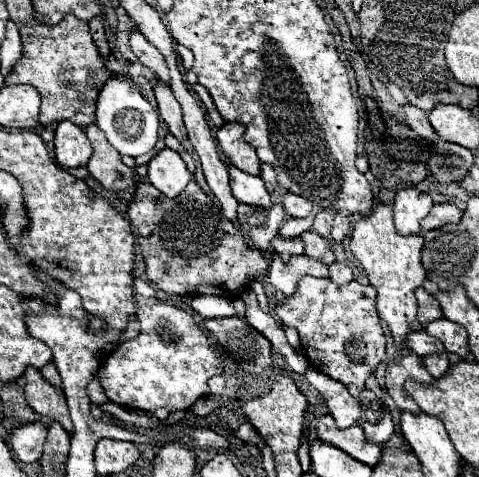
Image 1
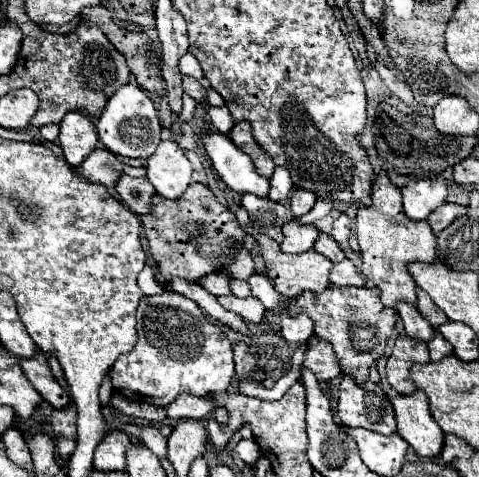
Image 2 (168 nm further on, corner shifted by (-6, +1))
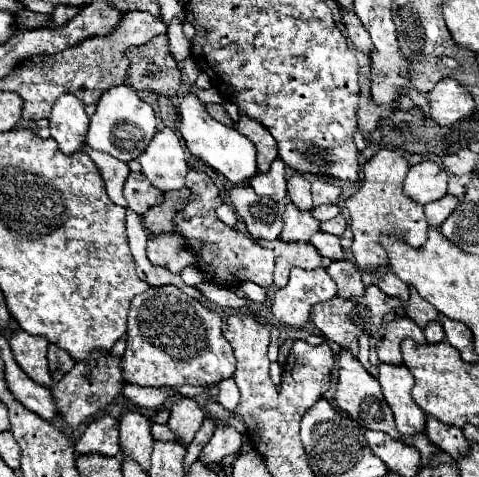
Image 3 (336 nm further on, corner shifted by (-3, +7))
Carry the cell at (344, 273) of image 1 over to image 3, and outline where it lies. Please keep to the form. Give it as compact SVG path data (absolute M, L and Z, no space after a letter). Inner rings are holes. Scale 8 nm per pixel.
M349 260L331 262L327 266L329 276L337 282L337 296L339 298L357 298L363 296L365 286L361 282L361 270L357 264Z

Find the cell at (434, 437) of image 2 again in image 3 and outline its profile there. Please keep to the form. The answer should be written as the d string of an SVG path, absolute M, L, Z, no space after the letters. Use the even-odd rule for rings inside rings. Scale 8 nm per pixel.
M379 364L377 380L381 384L381 392L393 410L397 430L403 436L417 434L425 428L425 414L411 398L413 376L405 368L405 364Z

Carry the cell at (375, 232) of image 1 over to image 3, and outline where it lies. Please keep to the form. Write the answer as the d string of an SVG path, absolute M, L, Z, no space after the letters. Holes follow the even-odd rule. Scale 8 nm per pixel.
M379 150L375 152L363 166L363 186L345 200L345 208L351 218L351 230L353 230L353 246L351 252L355 256L357 266L363 270L385 270L387 268L387 256L383 246L379 244L381 234L391 234L401 238L403 242L411 244L413 248L419 248L427 240L429 224L423 214L423 206L411 202L409 196L403 194L403 180L407 176L409 164L405 156L399 150Z

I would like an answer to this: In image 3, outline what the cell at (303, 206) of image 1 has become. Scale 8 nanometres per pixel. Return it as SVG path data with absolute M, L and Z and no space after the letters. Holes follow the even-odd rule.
M295 174L287 180L287 194L291 196L291 200L295 204L299 204L301 210L311 210L313 204L311 204L311 182L301 176L301 174Z

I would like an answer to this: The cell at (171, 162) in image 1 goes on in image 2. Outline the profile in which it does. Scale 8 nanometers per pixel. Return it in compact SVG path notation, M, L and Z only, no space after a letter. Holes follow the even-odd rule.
M162 140L146 164L146 176L164 198L178 198L190 186L192 164L174 140Z

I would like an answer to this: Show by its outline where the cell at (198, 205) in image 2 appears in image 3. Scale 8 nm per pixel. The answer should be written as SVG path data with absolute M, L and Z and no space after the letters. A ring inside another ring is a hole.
M187 188L175 190L175 192L165 192L165 200L143 216L143 224L149 230L149 234L159 236L165 232L175 232L173 218L185 206L189 194L191 194L191 190L187 190Z

